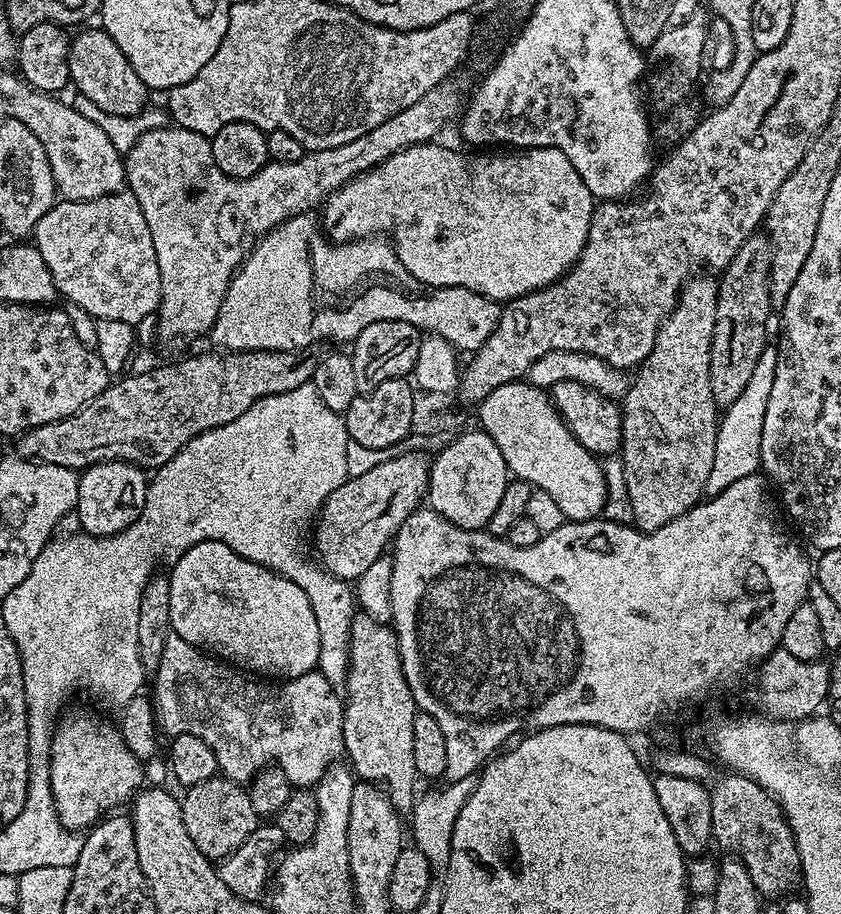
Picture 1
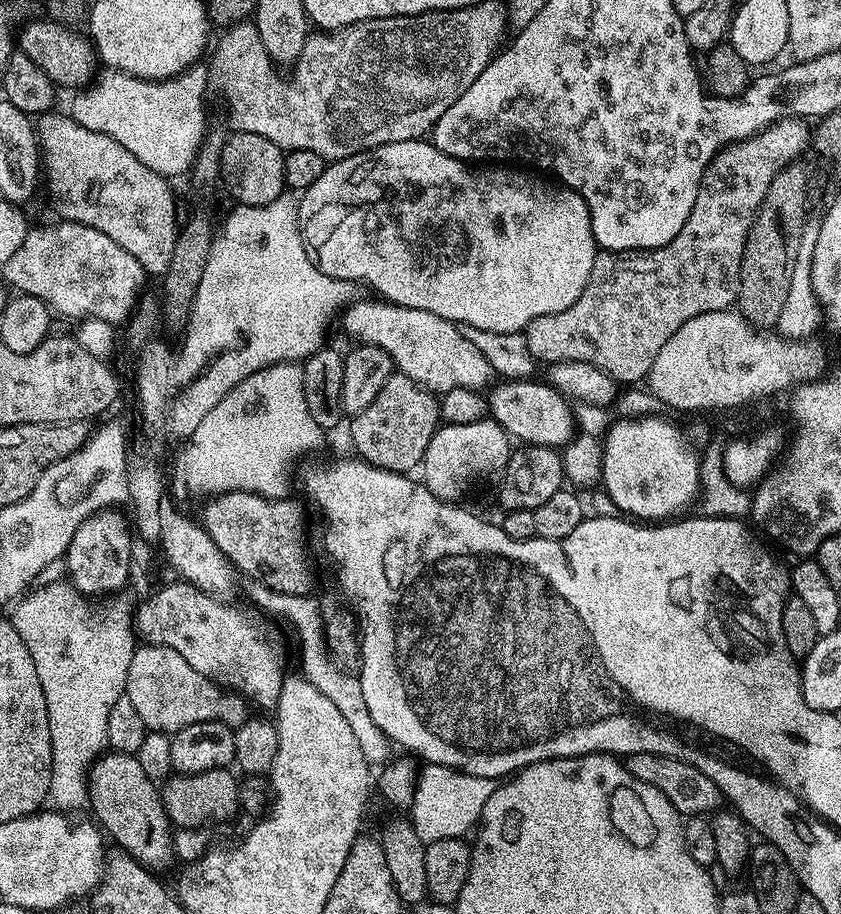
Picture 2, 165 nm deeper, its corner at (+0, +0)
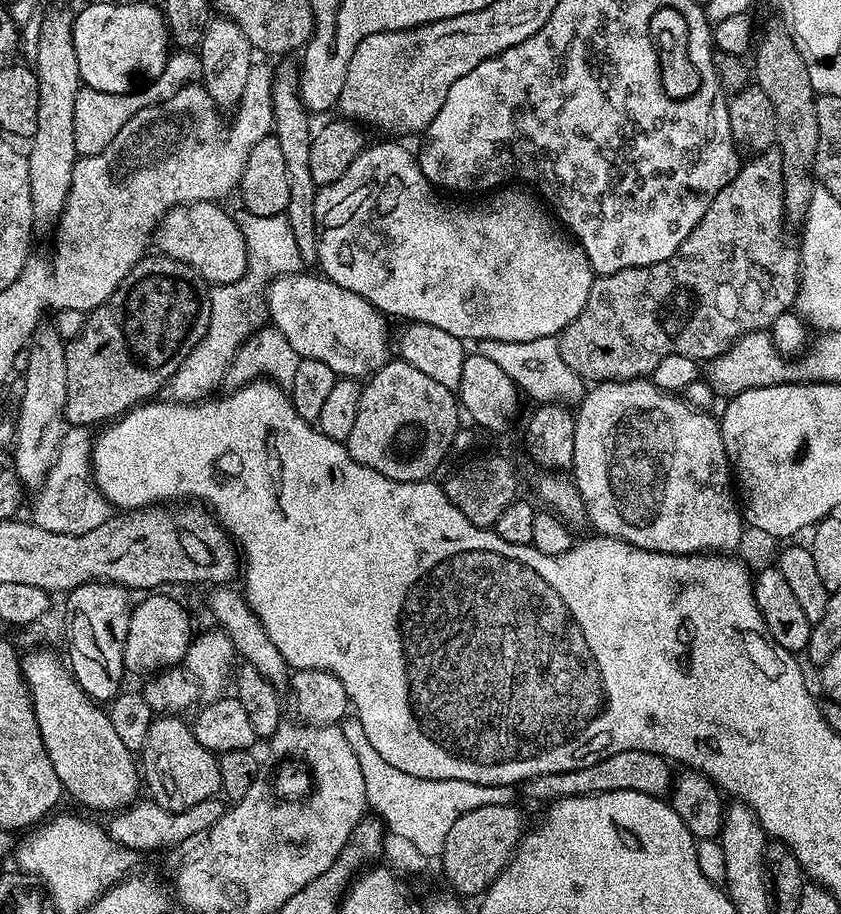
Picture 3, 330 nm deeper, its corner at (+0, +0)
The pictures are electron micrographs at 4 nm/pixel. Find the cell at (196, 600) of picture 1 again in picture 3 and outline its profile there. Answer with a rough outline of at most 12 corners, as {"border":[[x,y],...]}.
{"border":[[164,594],[133,607],[124,667],[155,674],[179,665],[194,629]]}

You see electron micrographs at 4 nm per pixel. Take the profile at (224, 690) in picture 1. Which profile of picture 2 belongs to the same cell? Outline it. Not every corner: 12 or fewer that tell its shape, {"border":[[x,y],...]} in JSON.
{"border":[[141,643],[124,691],[152,734],[235,726],[243,696]]}

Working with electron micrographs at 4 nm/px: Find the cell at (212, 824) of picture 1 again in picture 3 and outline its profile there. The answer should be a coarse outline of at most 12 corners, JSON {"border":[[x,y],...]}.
{"border":[[153,719],[142,753],[150,800],[184,811],[220,792],[220,761],[187,719]]}

